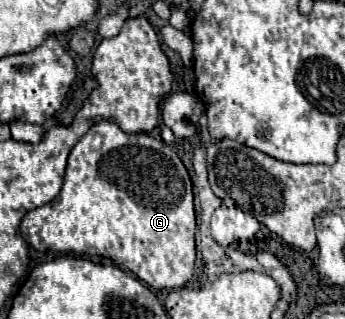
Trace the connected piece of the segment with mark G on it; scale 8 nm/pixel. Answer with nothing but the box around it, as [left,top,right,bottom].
[20,121,196,289]

